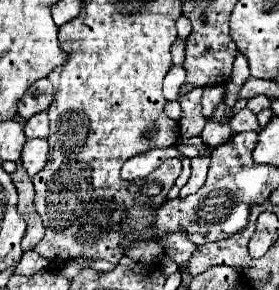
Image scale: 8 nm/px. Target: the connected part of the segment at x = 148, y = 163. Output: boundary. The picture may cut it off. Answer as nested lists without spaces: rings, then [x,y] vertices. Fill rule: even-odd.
[[[169,146],[169,148],[151,148],[149,152],[141,152],[137,156],[131,156],[123,168],[121,168],[121,178],[123,180],[143,180],[147,178],[157,166],[161,166],[161,162],[169,156],[177,156],[177,158],[183,158],[183,154],[175,148],[175,146]]]

